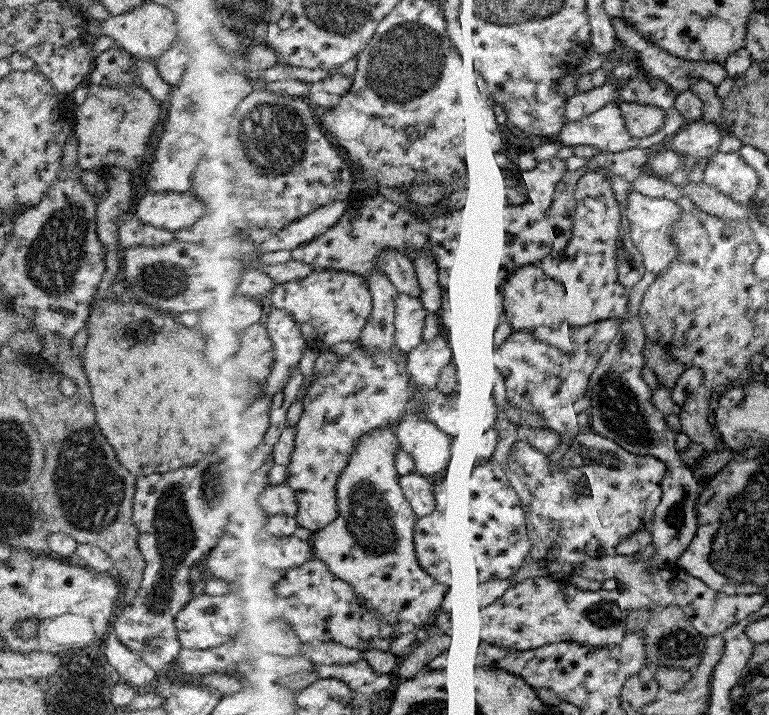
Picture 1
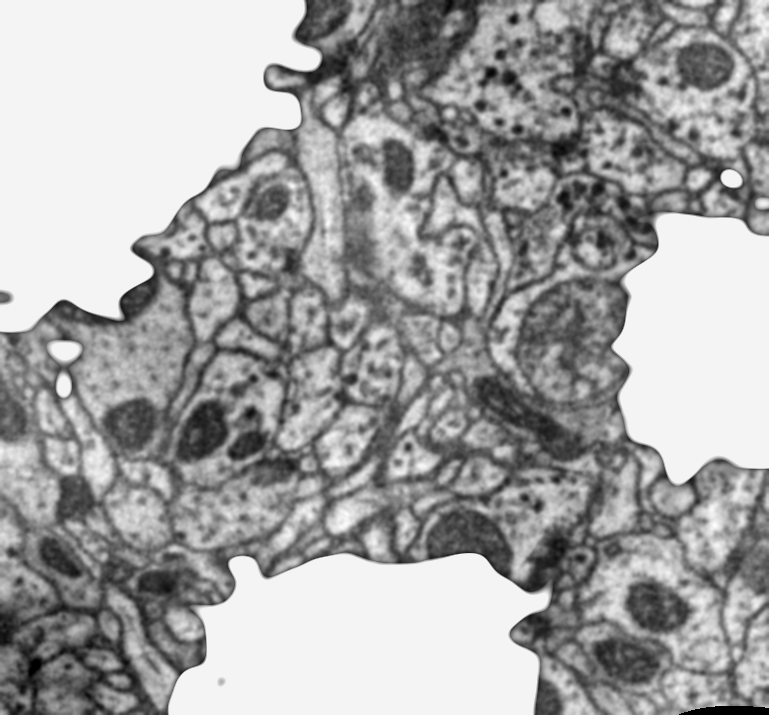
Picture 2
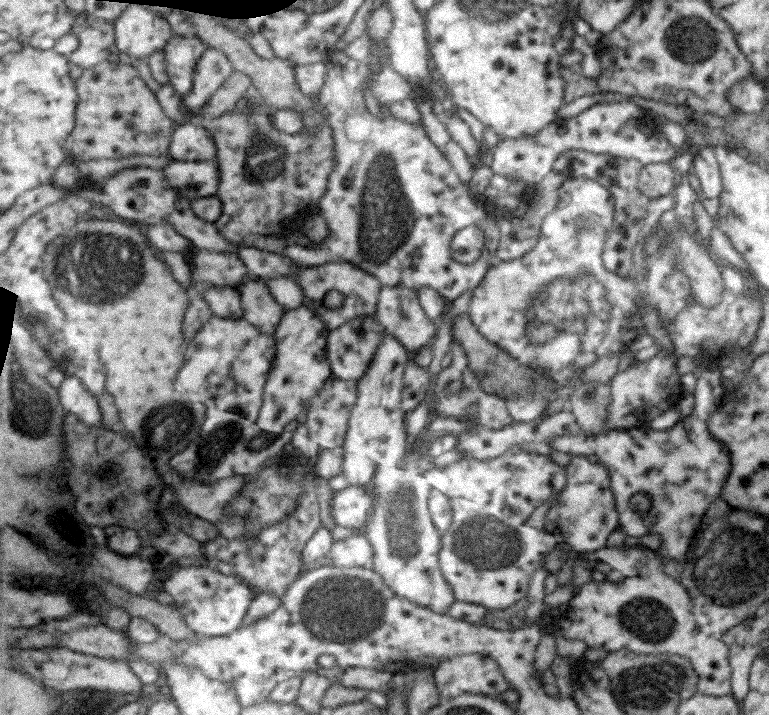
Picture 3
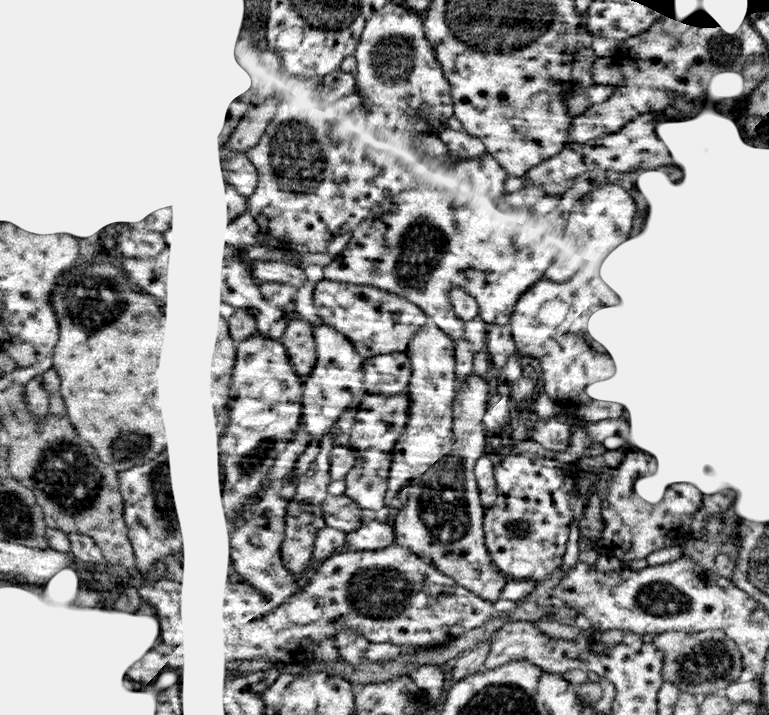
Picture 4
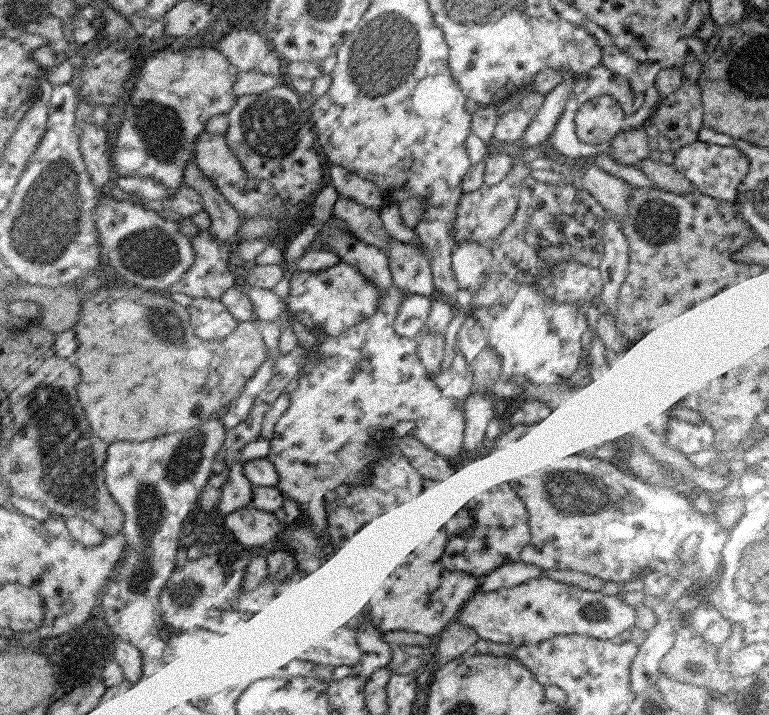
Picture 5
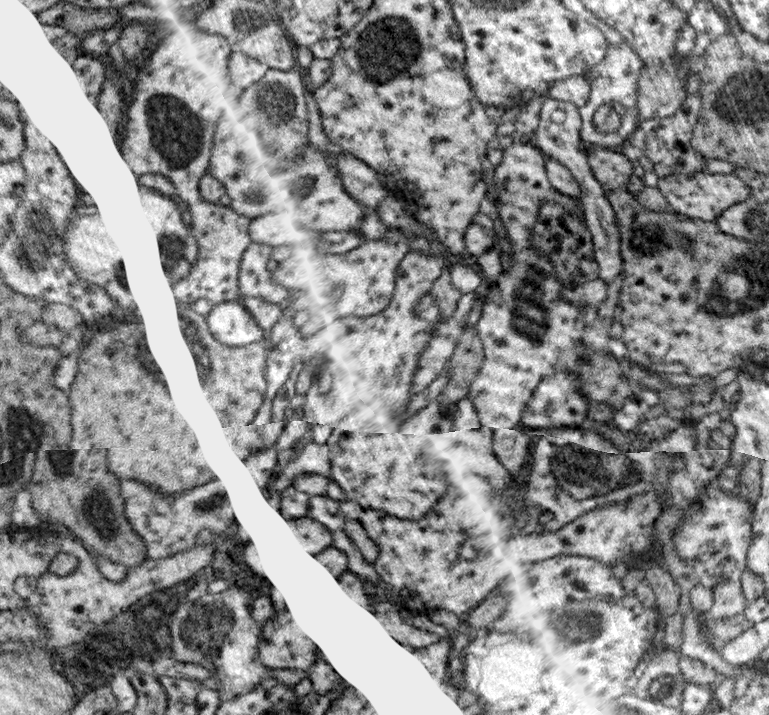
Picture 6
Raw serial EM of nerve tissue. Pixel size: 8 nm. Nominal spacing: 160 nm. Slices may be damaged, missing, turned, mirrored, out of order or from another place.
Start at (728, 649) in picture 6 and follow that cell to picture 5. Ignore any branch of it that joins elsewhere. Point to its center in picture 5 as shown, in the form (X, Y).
(752, 657)

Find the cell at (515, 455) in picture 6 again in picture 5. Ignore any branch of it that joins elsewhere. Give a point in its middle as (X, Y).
(479, 412)

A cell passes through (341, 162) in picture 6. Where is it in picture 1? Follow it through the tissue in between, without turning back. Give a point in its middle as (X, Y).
(394, 263)

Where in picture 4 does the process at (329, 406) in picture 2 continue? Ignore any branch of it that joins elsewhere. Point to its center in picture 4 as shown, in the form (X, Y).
(336, 384)

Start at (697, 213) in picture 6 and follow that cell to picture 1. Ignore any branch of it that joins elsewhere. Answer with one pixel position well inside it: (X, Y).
(729, 172)

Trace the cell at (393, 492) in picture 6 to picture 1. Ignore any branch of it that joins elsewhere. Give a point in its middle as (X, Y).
(367, 392)

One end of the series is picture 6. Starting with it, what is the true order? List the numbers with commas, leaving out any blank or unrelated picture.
6, 5, 1, 4, 3, 2

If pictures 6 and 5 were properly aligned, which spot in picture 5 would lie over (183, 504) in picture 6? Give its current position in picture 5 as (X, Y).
(150, 473)

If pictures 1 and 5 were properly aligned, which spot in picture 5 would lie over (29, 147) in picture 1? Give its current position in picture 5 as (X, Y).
(15, 118)

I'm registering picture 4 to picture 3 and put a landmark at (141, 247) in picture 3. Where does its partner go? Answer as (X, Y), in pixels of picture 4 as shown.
(131, 274)

